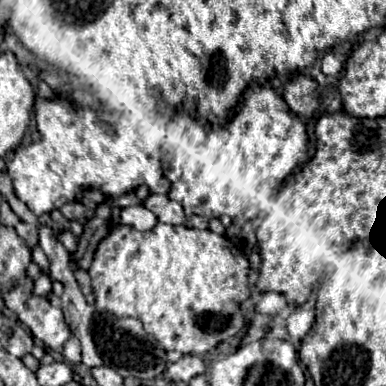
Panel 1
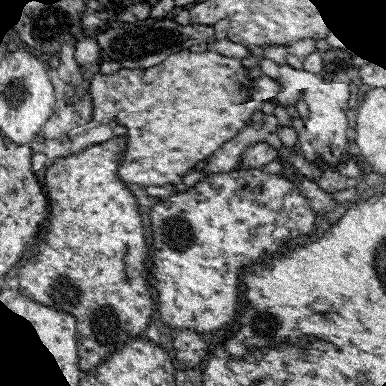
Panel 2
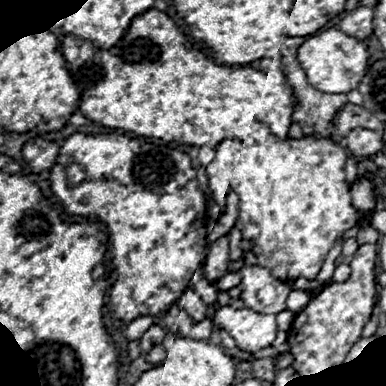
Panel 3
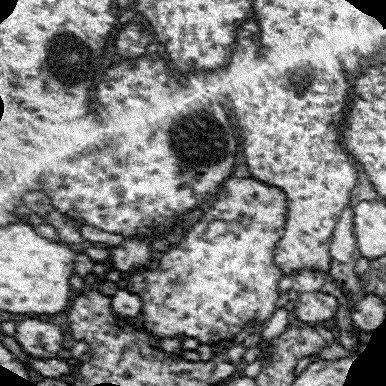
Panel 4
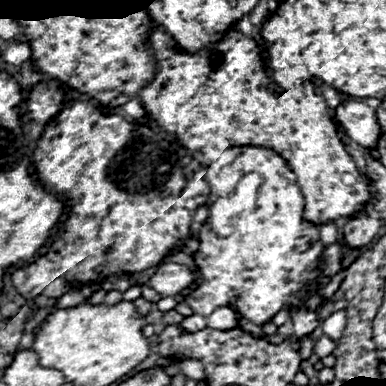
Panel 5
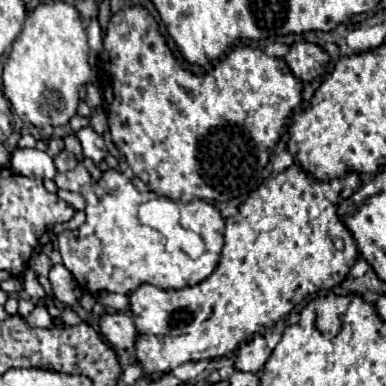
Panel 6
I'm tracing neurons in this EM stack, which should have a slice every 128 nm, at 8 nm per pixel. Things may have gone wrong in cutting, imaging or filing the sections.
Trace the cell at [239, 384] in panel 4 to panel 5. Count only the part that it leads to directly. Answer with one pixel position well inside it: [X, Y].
[324, 345]

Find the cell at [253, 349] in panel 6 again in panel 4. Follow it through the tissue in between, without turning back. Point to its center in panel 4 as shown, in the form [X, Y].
[376, 221]

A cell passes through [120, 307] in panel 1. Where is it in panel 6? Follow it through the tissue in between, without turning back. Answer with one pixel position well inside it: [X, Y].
[129, 240]

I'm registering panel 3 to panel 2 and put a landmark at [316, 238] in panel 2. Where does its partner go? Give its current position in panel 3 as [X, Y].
[112, 302]

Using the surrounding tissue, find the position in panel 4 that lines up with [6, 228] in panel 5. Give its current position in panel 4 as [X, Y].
[31, 122]

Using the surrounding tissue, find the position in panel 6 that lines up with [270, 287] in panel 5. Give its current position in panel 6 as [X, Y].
[87, 252]

